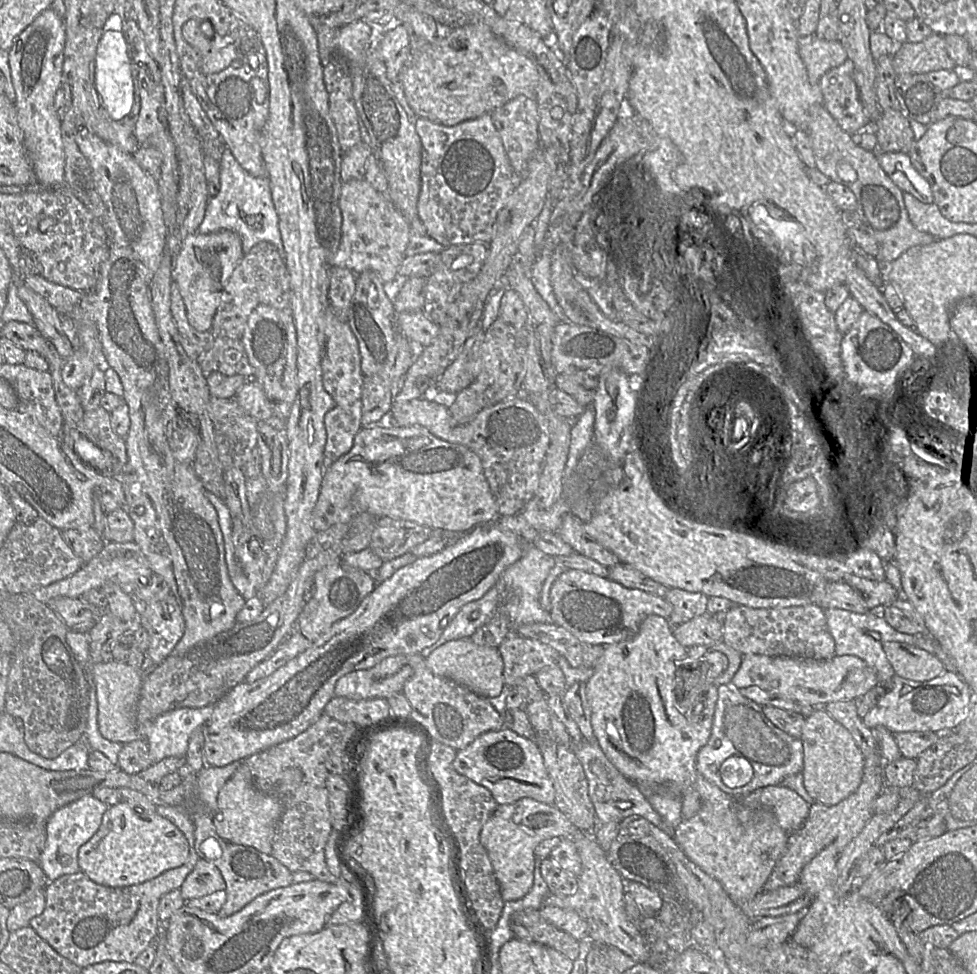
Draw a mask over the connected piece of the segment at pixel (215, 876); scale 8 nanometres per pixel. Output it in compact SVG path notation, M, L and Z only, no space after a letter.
M198 858L179 890L182 898L189 901L220 890L225 891L225 888L226 884L219 869L214 864Z

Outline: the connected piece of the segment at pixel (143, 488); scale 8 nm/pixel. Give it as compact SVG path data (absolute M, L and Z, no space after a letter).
M110 239L110 242L108 243L107 258L100 267L98 281L92 290L85 292L85 296L79 303L79 308L82 312L85 313L85 316L90 318L96 325L108 368L114 370L118 374L123 385L123 395L121 397L129 408L130 417L130 428L127 436L124 439L126 445L127 462L121 473L121 481L123 484L126 501L125 510L128 512L134 523L133 542L135 542L142 550L150 564L153 573L161 576L168 583L181 608L181 612L185 621L185 630L183 636L176 644L171 654L172 656L180 656L188 652L197 644L209 640L217 634L231 629L235 625L236 616L244 606L246 600L237 591L229 576L228 566L226 563L224 538L219 526L216 509L207 496L208 492L205 490L202 482L195 474L192 464L189 462L179 462L174 458L174 450L167 443L167 439L164 434L162 415L166 409L166 406L170 403L168 385L169 369L165 347L160 338L151 305L150 284L152 278L153 276L149 277L149 270L144 267L141 260L138 258L138 255L128 245L118 243L115 239Z

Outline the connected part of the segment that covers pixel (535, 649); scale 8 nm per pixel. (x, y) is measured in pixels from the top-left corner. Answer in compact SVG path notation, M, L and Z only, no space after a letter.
M511 632L499 645L506 687L515 687L515 681L527 675L536 675L542 668L557 664L559 653L538 640Z

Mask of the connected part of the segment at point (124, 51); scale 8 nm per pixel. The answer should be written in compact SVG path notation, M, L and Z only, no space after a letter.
M105 32L98 42L95 56L95 88L109 117L120 120L130 114L135 101L128 44L123 32Z

